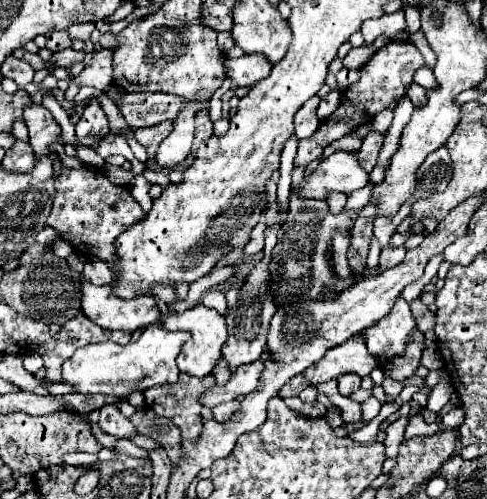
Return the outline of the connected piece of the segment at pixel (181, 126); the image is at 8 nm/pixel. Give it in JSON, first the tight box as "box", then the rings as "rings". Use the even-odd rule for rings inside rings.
{"box":[156,106,196,168],"rings":[[[186,106],[184,110],[180,110],[178,118],[174,118],[174,130],[170,132],[170,136],[166,140],[162,140],[160,148],[158,148],[158,156],[156,162],[164,168],[174,168],[176,164],[184,162],[190,146],[192,146],[192,138],[194,138],[194,116],[196,116],[196,108],[194,106]]]}

